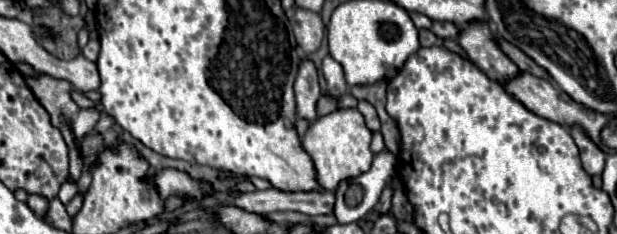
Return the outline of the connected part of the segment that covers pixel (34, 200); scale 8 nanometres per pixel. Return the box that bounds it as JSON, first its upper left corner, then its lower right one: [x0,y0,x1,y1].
[26,194,50,218]

